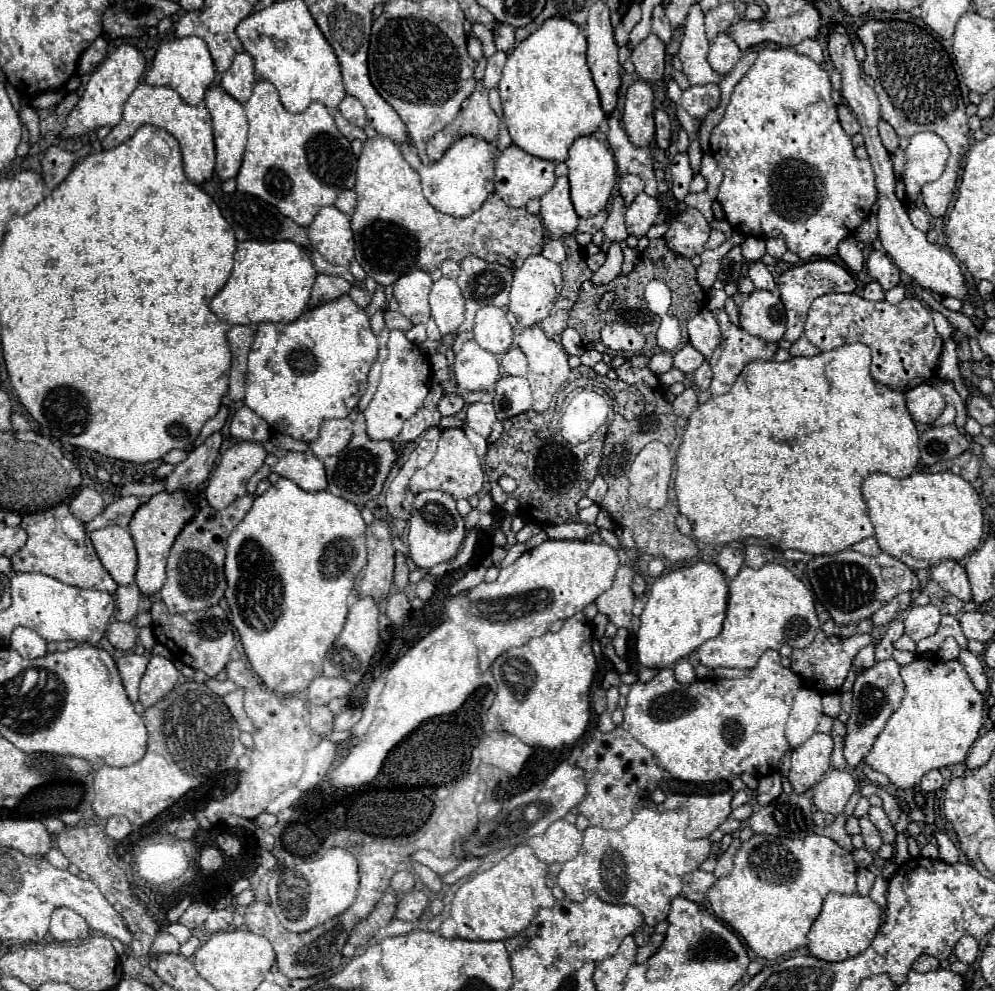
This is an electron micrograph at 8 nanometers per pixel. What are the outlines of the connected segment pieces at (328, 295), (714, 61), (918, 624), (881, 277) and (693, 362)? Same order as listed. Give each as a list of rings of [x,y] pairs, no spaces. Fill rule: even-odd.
[[[320,274],[316,278],[316,282],[314,282],[314,288],[312,288],[310,306],[320,306],[320,304],[332,302],[332,300],[338,300],[342,294],[348,294],[350,288],[352,286],[344,278],[340,278],[340,276]]]
[[[718,34],[718,38],[710,44],[708,62],[718,74],[726,76],[734,68],[734,64],[740,60],[740,56],[742,56],[742,50],[730,38],[730,34]]]
[[[932,604],[912,606],[904,616],[904,630],[914,642],[932,636],[938,630],[938,624],[940,624],[940,612]]]
[[[874,250],[870,252],[868,256],[868,262],[866,262],[866,268],[868,268],[868,274],[884,288],[884,290],[890,290],[894,288],[898,282],[900,282],[900,270],[898,266],[892,262],[892,258],[880,250]]]
[[[692,344],[682,346],[682,348],[674,354],[674,368],[682,370],[684,374],[694,372],[702,362],[704,362],[704,356],[702,356]]]

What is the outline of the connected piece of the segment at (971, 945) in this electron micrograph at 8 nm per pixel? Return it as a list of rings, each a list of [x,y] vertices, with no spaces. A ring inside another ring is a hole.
[[[962,936],[954,948],[954,954],[960,962],[972,964],[978,956],[978,940],[972,936]]]

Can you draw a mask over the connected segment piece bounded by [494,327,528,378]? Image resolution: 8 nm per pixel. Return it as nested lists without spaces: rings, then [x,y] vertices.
[[[514,330],[514,337],[512,338],[512,346],[508,348],[508,352],[502,352],[502,354],[494,354],[496,360],[498,360],[498,366],[502,368],[504,376],[513,376],[513,378],[526,378],[528,374],[528,358],[524,356],[524,352],[520,350],[518,346],[518,336],[522,330]]]

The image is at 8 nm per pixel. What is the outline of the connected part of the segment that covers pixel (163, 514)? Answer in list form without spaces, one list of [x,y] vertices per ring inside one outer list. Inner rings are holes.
[[[178,490],[174,494],[160,492],[156,496],[152,496],[132,516],[128,530],[130,530],[130,536],[132,536],[132,540],[136,544],[136,550],[138,550],[136,584],[138,584],[140,592],[144,596],[154,596],[156,592],[162,590],[162,586],[166,582],[166,558],[168,558],[168,552],[170,552],[176,536],[184,528],[184,524],[196,514],[196,510],[198,510],[198,504],[188,498],[188,492]]]

